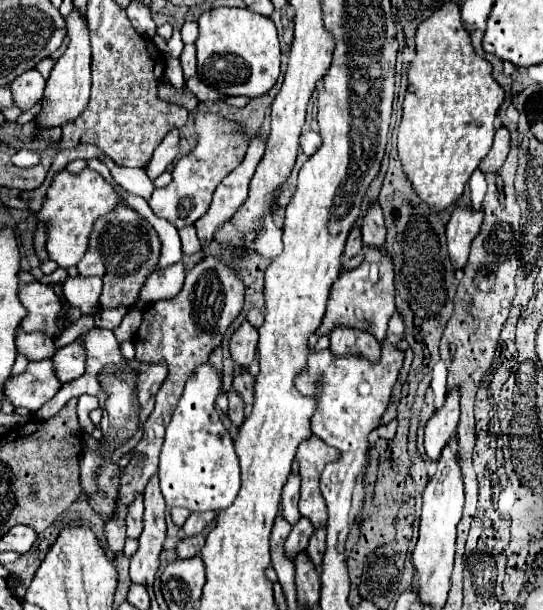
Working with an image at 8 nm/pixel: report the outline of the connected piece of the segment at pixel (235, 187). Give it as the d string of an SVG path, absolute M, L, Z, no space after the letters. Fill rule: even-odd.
M254 135L240 167L236 167L230 175L226 175L224 181L216 187L210 209L194 223L202 247L208 247L212 243L214 231L222 223L226 223L248 197L248 183L256 171L256 165L264 155L264 149L266 141L260 135Z

